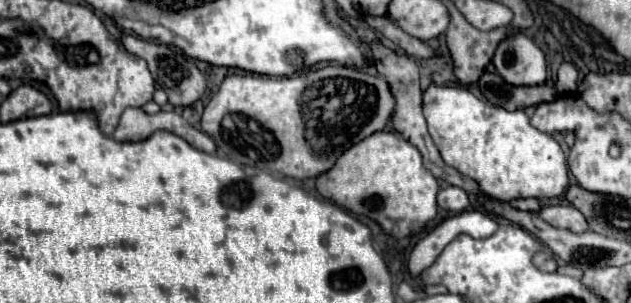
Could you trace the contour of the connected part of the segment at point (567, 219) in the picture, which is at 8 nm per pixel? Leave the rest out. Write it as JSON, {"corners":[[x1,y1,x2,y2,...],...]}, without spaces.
{"corners":[[546,205,538,211,540,219,558,229,568,229,572,233,584,233,588,229,586,219,572,205]]}

